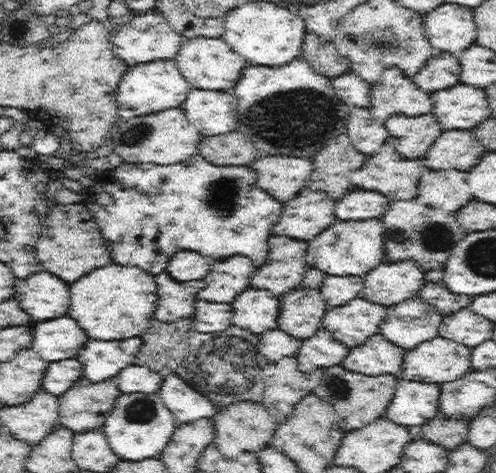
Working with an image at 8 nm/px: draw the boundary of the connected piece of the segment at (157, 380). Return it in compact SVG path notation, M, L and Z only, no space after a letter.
M136 365L124 368L117 376L117 383L121 394L156 394L162 388L164 376L161 373L149 368Z

